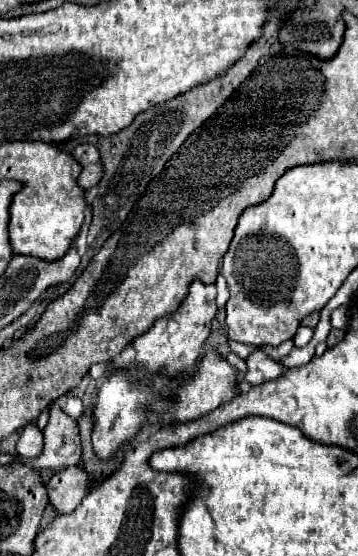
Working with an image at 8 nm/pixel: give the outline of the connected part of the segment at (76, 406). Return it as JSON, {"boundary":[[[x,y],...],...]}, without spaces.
{"boundary":[[[68,398],[63,410],[65,410],[69,416],[73,416],[75,420],[79,420],[81,414],[83,414],[82,402],[79,398]]]}

